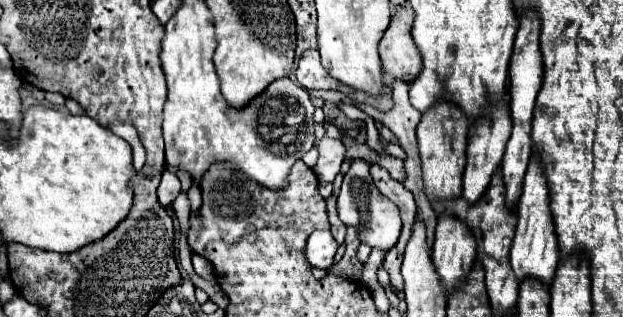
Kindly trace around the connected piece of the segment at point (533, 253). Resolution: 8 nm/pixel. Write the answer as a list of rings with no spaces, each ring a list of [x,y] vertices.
[[[537,152],[531,154],[531,162],[525,174],[525,182],[523,182],[523,192],[519,198],[519,222],[517,222],[517,230],[515,230],[515,238],[511,244],[511,266],[513,272],[517,274],[519,280],[523,278],[537,278],[541,282],[551,282],[555,268],[559,264],[559,246],[557,246],[557,234],[555,234],[555,226],[553,226],[553,218],[551,218],[551,210],[549,210],[549,190],[547,190],[547,182],[545,182],[545,174],[541,174],[541,158]]]

